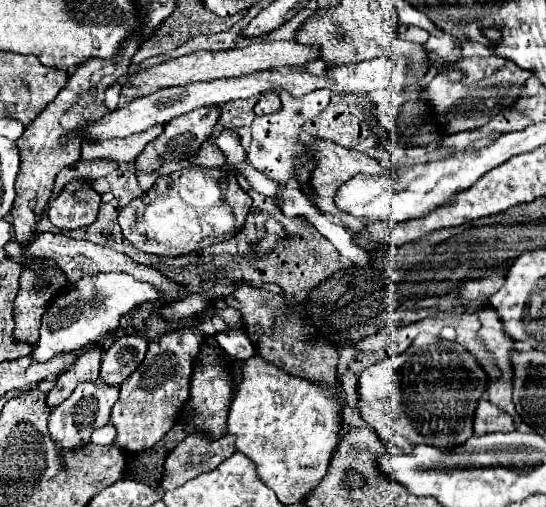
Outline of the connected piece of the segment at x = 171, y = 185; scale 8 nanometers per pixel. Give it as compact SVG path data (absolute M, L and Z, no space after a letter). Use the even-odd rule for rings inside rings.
M190 165L158 177L150 191L132 199L120 211L118 221L124 237L138 251L158 257L180 257L234 237L244 225L250 205L250 195L242 191L232 173Z

